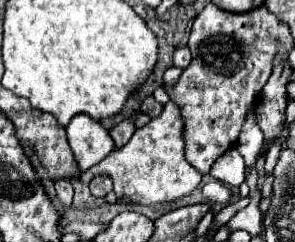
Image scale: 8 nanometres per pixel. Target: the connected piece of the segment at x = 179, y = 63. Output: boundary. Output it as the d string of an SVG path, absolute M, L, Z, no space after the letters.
M179 46L179 48L175 50L175 54L173 54L173 66L185 70L185 68L189 66L189 62L191 62L191 52L189 52L189 48L187 48L187 46Z

